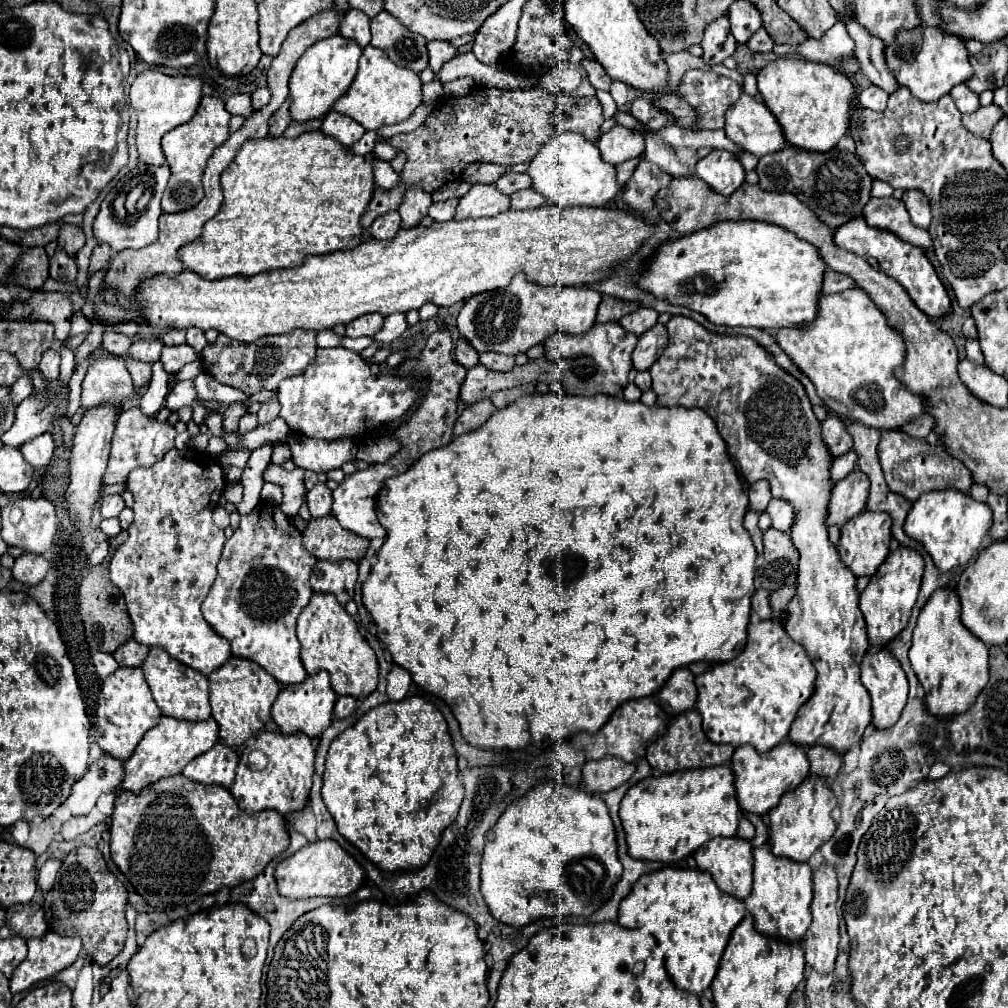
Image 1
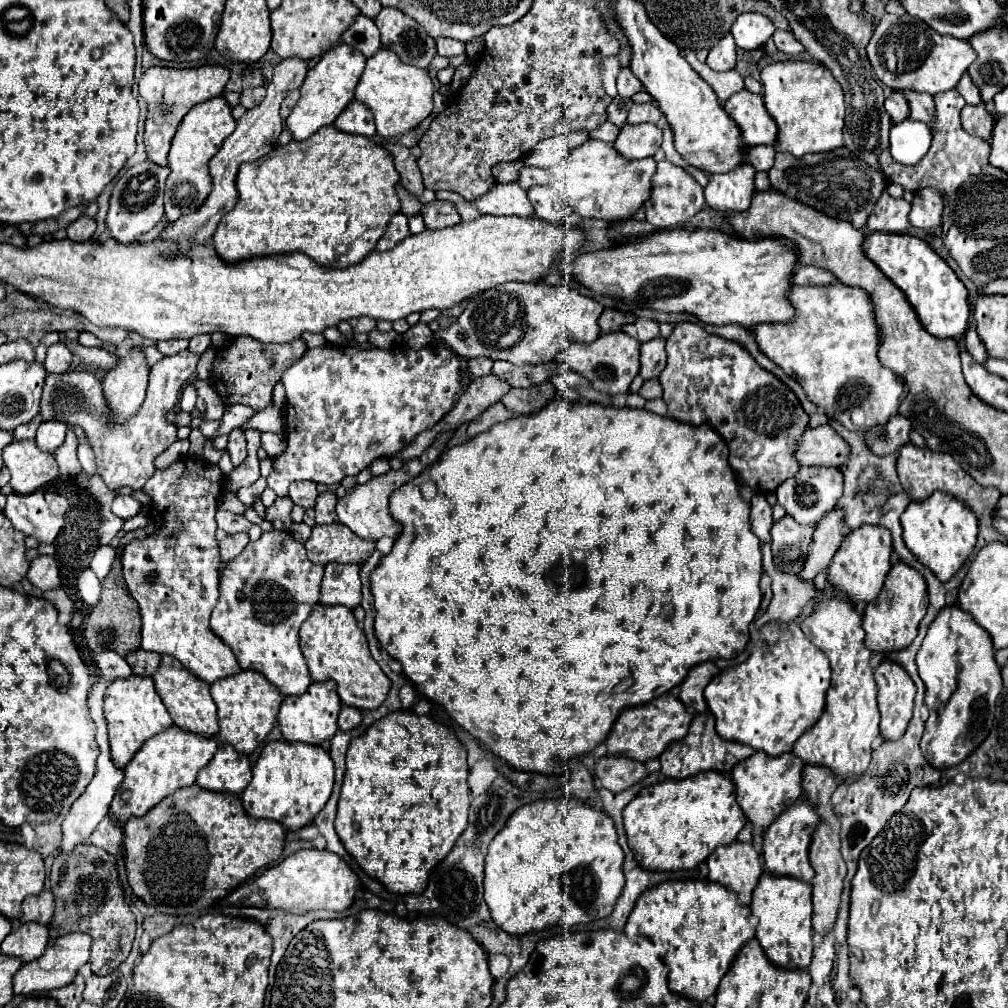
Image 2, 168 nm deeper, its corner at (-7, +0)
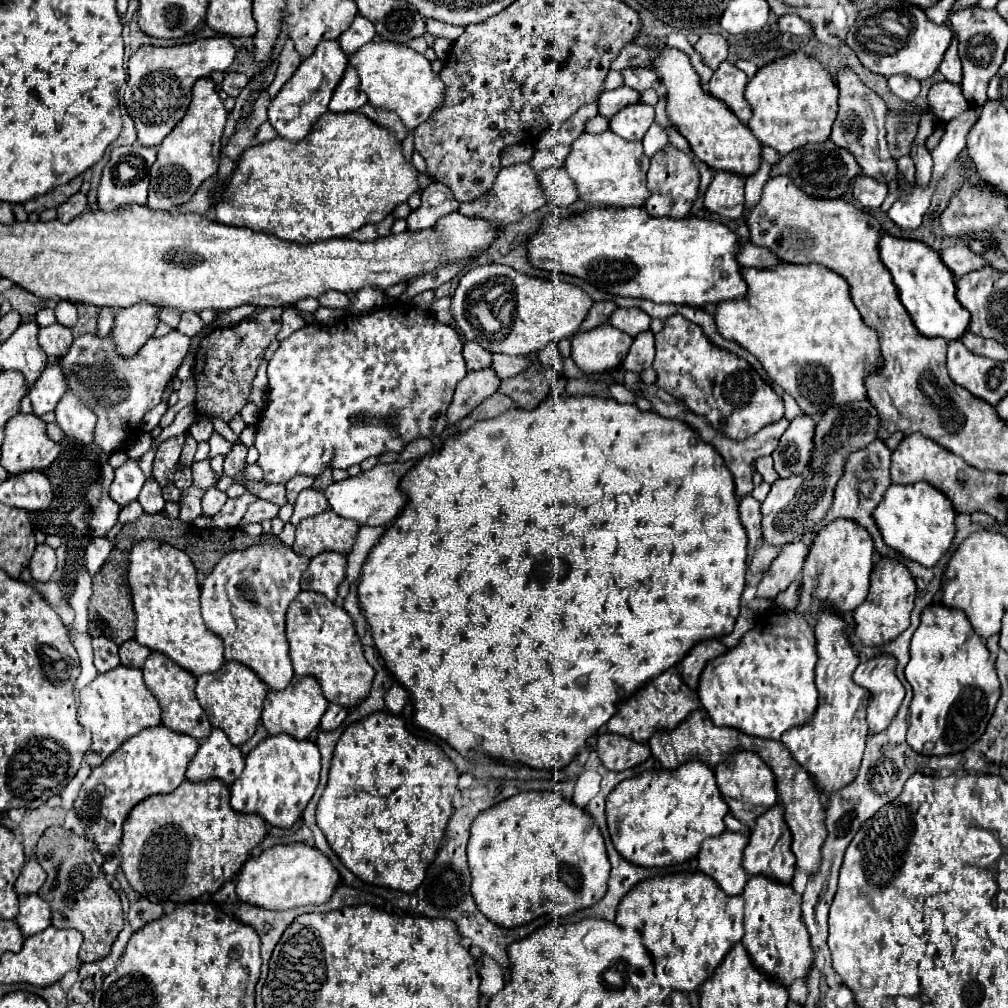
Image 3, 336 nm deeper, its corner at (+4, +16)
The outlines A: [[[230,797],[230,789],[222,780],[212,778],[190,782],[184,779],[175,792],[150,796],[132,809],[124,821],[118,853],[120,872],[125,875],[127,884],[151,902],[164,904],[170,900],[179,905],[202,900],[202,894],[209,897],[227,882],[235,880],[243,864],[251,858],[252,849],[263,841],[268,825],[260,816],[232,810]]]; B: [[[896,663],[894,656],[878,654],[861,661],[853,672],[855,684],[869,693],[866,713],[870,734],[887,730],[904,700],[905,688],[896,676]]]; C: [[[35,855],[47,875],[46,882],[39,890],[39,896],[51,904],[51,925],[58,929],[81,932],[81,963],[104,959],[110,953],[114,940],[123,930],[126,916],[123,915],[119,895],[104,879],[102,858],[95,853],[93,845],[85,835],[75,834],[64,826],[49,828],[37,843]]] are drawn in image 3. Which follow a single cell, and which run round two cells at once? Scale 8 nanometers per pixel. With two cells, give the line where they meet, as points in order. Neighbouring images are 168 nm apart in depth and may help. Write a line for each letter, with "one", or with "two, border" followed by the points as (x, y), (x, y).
A: one
B: one
C: one

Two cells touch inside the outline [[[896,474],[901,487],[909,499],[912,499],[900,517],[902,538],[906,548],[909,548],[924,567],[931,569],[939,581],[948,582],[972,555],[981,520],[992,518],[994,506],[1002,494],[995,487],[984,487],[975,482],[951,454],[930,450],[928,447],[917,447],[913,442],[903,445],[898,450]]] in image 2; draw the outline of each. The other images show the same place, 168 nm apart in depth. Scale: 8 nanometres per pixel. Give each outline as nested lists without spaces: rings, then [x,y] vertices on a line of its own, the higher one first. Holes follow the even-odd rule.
[[[913,442],[903,445],[898,450],[896,474],[898,474],[901,487],[912,501],[921,502],[935,491],[946,492],[946,494],[960,500],[962,504],[967,504],[972,508],[980,520],[992,518],[994,506],[1002,496],[997,488],[984,487],[975,482],[973,477],[953,459],[951,454],[930,450],[928,447],[917,447]]]
[[[940,491],[933,492],[921,502],[912,501],[900,517],[906,548],[924,567],[931,569],[941,582],[948,582],[972,555],[980,523],[972,508]]]

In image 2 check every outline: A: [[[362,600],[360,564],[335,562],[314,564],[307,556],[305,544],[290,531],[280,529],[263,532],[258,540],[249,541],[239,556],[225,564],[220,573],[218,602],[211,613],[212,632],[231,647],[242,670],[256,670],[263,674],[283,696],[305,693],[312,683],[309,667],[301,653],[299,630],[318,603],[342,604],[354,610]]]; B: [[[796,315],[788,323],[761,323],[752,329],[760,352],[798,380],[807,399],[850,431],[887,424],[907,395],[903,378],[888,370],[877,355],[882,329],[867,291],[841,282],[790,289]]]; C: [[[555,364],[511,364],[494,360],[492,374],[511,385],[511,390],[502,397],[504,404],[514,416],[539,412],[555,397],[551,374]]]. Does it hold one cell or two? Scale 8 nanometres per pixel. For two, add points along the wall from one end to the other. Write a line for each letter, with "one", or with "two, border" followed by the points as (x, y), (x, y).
A: two, border (324, 565), (319, 587), (319, 602)
B: one
C: two, border (549, 381), (544, 380), (541, 383), (528, 387), (512, 387)

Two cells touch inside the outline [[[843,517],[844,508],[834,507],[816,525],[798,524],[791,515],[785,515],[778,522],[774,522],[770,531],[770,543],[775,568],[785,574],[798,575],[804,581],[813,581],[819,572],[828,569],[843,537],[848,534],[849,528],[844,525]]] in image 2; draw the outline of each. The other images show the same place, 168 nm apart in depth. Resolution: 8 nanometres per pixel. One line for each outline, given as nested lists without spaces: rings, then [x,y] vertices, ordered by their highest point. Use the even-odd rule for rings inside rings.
[[[834,507],[831,513],[816,522],[816,527],[808,546],[808,555],[799,577],[804,581],[813,581],[819,572],[828,569],[833,555],[837,553],[843,537],[849,528],[844,525],[844,508]]]
[[[785,515],[771,527],[771,548],[773,564],[785,574],[799,575],[807,561],[808,546],[816,525],[798,524]]]

